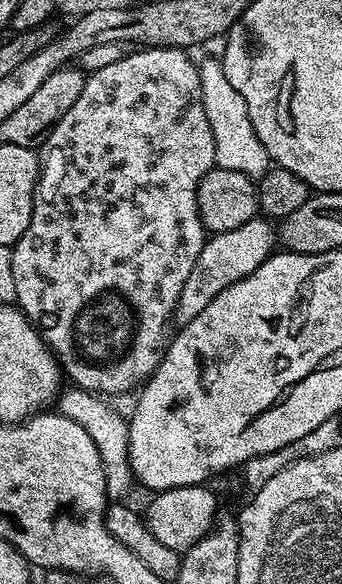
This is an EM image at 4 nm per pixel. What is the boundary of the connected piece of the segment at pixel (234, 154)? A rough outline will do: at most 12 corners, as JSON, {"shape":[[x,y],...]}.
{"shape":[[219,58],[199,60],[216,166],[270,170],[246,101]]}

